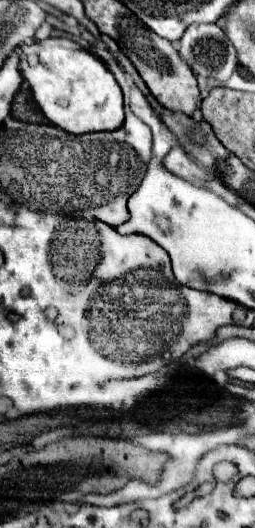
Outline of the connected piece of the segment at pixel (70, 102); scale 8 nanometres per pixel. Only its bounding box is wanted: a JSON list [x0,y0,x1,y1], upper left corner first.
[20,38,124,134]

